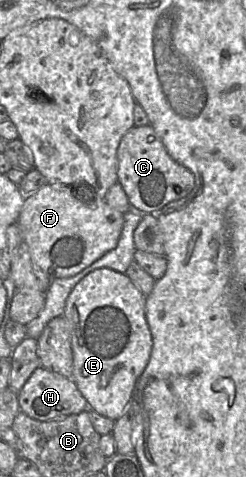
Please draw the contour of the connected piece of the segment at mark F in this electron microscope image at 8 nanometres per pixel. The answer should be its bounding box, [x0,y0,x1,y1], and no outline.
[18,184,124,279]

